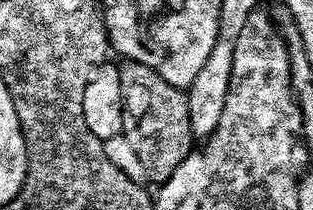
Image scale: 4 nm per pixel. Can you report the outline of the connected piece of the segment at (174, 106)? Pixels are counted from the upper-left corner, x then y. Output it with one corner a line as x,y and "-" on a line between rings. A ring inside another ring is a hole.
123,61
118,66
120,72
120,84
122,85
122,128
128,143
136,152
136,157
143,165
144,172
150,182
161,184
180,168
182,162
191,157
190,144
195,143
194,133
188,120
188,100
185,93
179,87
168,84
152,68
148,68
139,62

